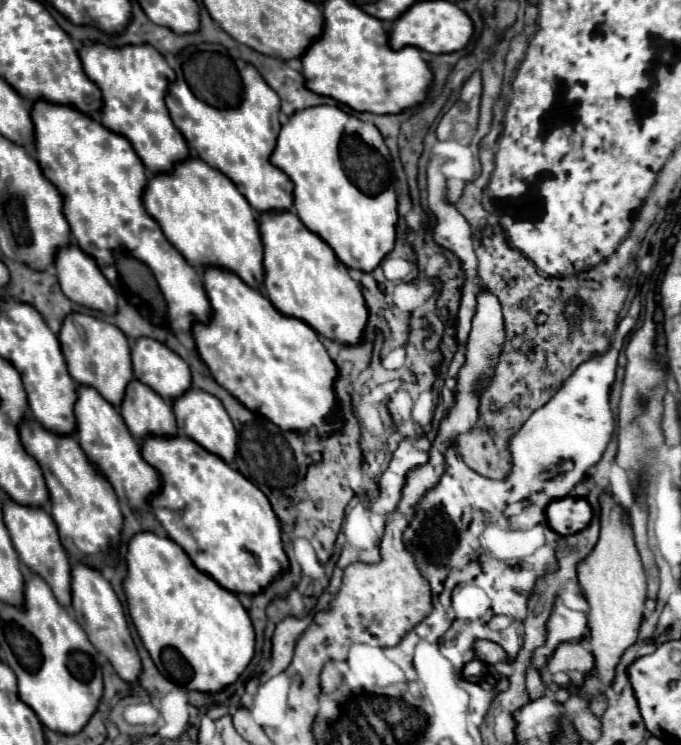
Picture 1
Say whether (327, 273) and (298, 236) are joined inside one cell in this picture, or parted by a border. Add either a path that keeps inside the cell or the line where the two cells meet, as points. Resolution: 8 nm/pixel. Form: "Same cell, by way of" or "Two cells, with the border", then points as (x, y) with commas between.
Same cell, by way of (324, 262)

